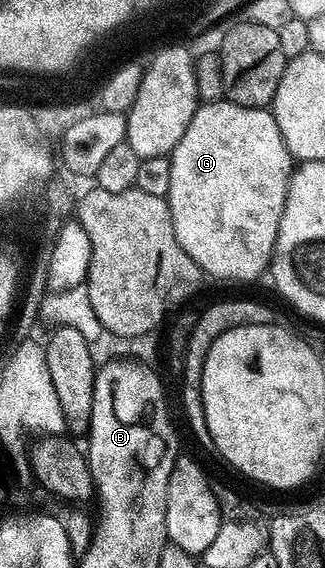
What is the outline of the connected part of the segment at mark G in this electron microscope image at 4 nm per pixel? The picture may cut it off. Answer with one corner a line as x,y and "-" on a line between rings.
228,100
198,105
169,163
171,188
167,201
175,236
183,252
187,252
187,256
191,256
208,277
210,274
229,282
253,282
264,270
266,273
273,261
279,220
289,191
289,175
295,169
295,159
272,113
268,109
243,108

